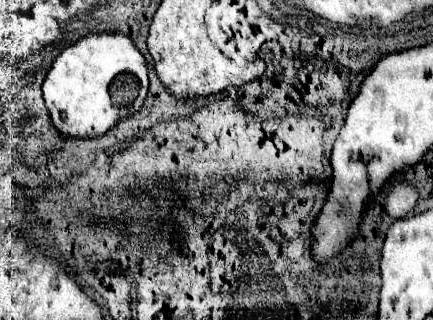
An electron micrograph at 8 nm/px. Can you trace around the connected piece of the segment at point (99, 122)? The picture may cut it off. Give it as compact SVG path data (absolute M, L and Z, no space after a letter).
M100 32L62 50L46 74L42 92L58 134L76 140L96 138L142 108L148 92L148 68L130 36Z

